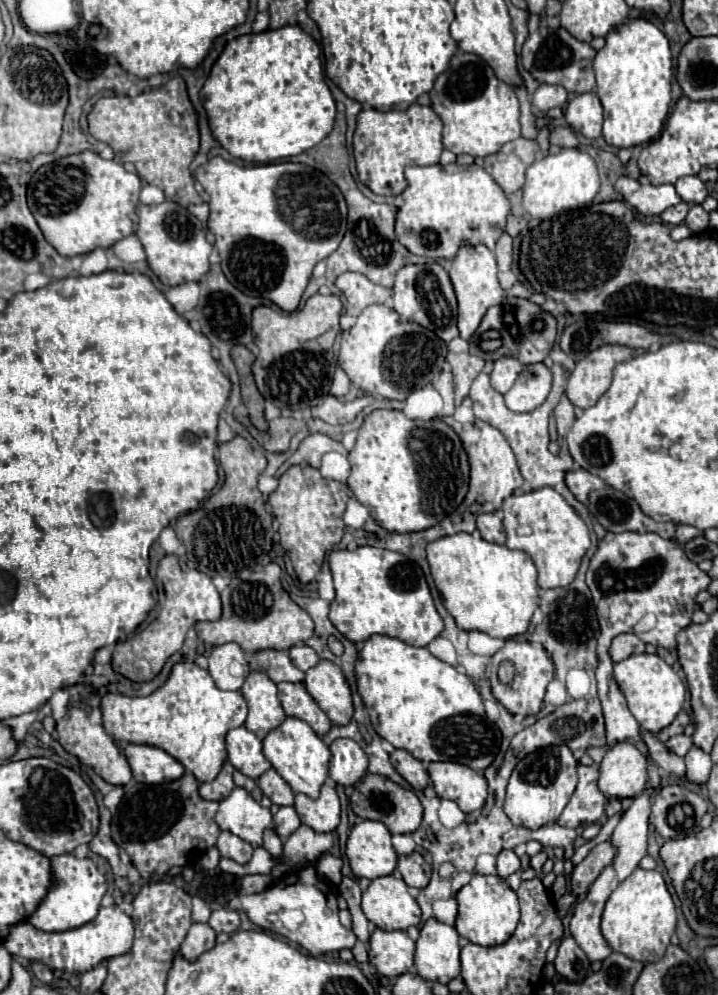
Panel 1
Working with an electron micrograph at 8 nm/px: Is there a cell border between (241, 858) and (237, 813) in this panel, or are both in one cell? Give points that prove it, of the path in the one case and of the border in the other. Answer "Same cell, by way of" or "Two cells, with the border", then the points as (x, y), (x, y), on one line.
Two cells, with the border (221, 831), (232, 832), (232, 834), (239, 836), (240, 838), (242, 838), (242, 840), (249, 842), (255, 849)

